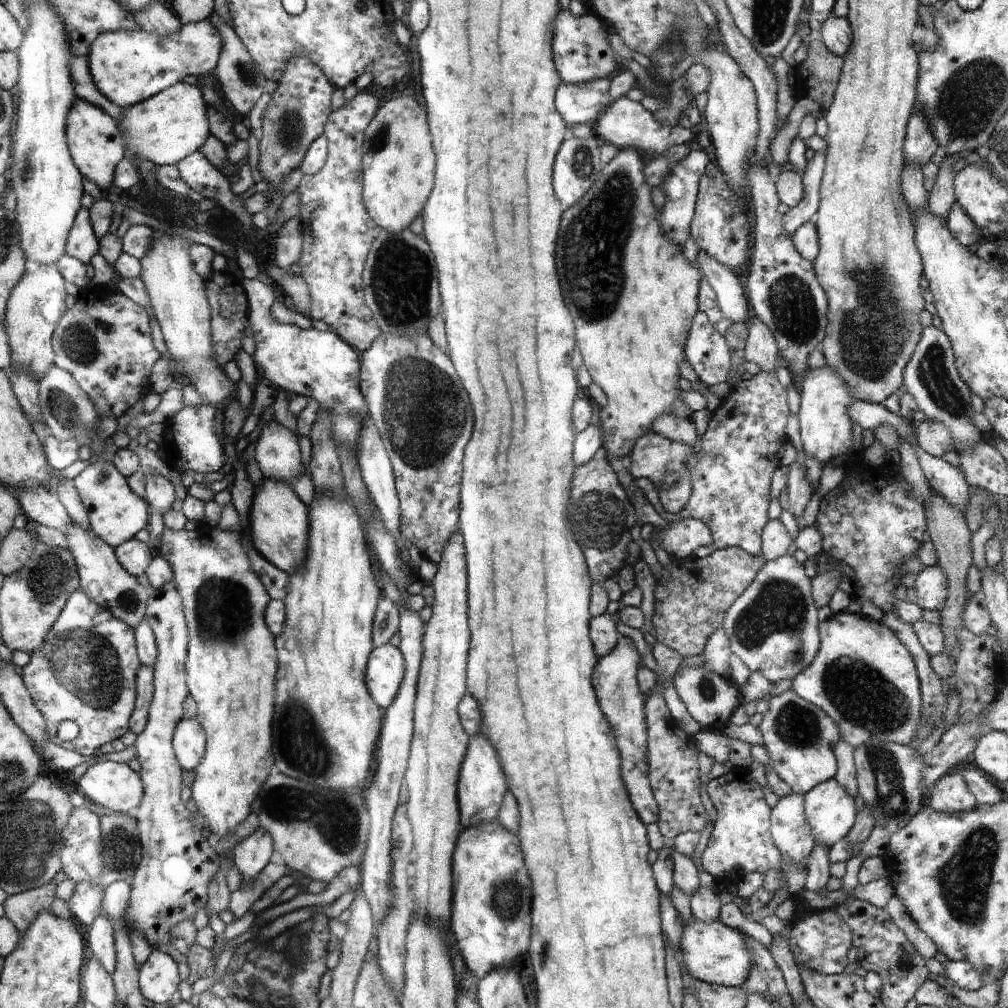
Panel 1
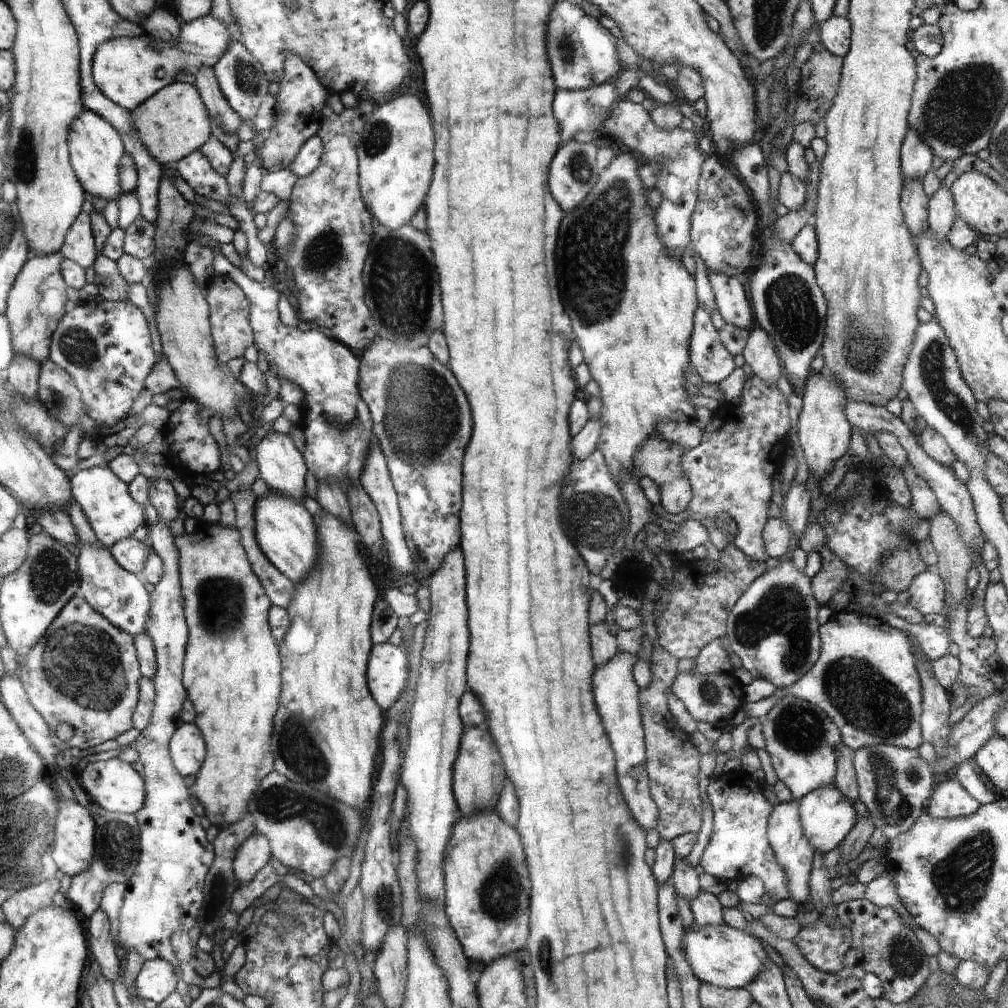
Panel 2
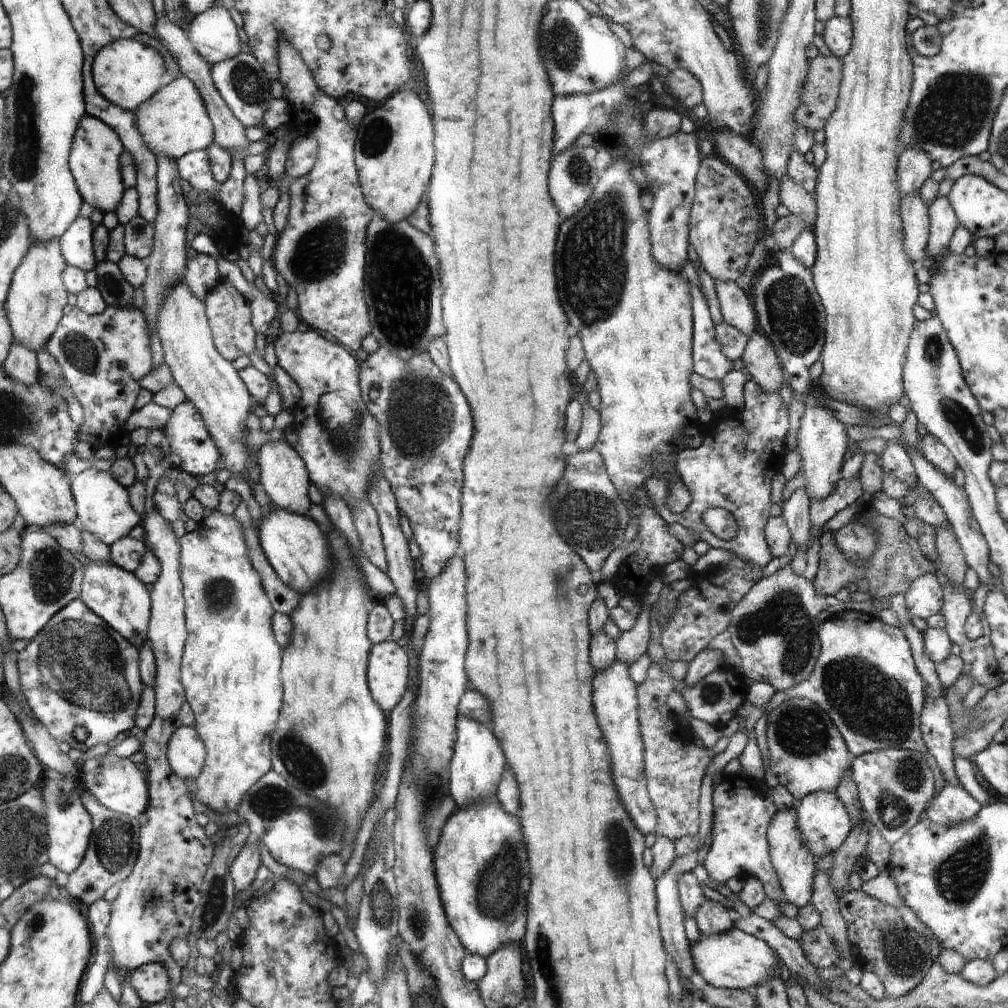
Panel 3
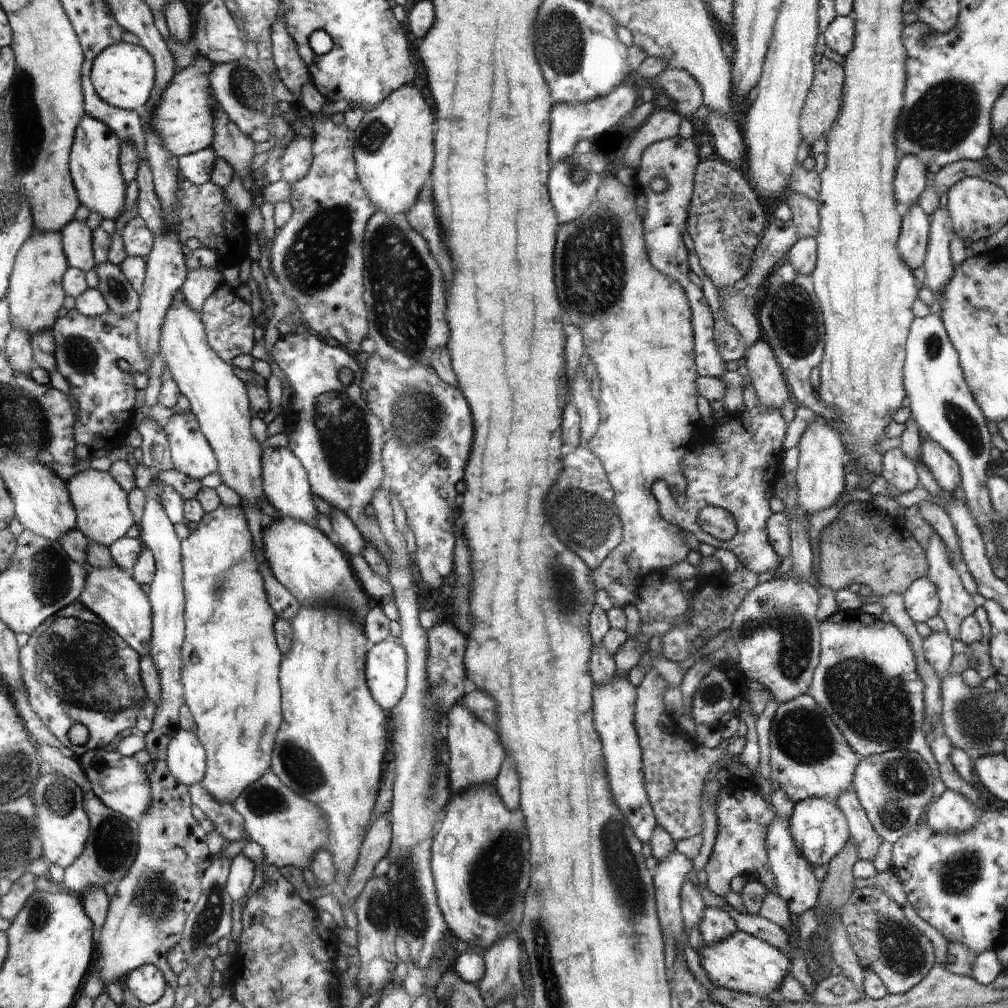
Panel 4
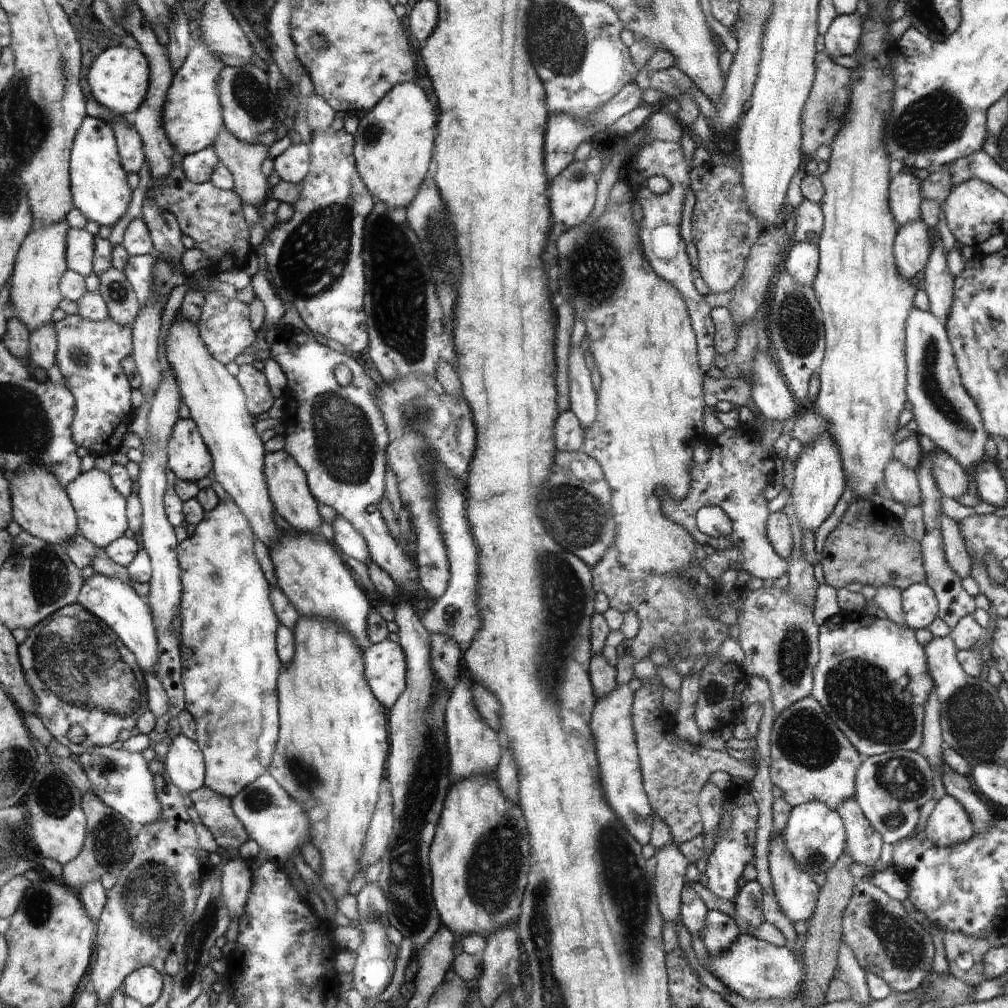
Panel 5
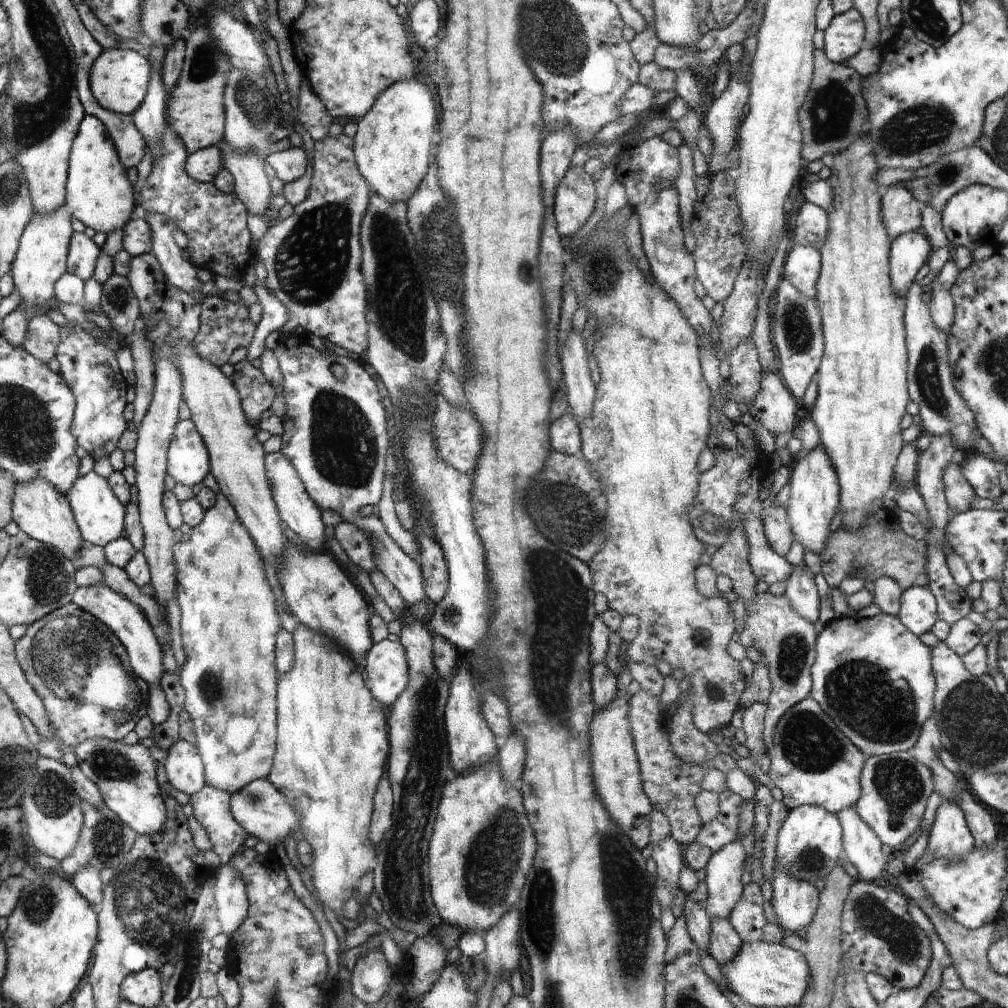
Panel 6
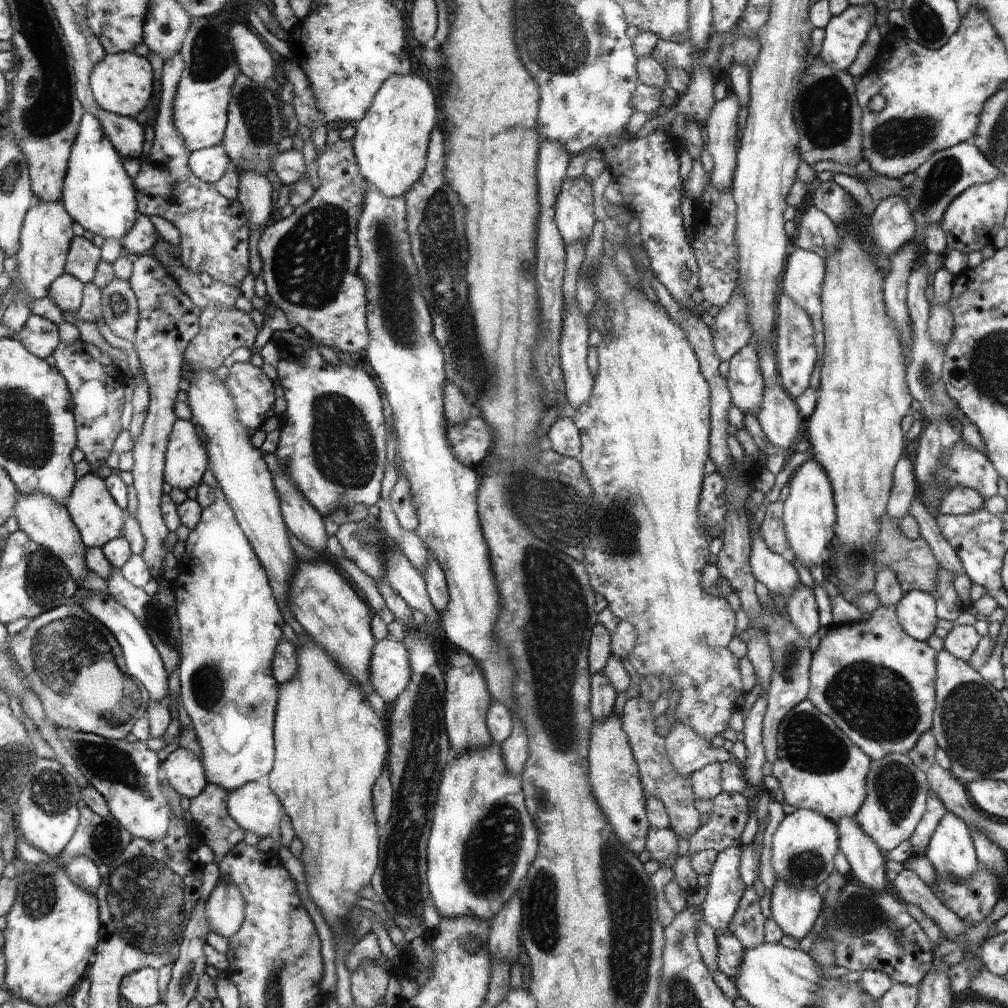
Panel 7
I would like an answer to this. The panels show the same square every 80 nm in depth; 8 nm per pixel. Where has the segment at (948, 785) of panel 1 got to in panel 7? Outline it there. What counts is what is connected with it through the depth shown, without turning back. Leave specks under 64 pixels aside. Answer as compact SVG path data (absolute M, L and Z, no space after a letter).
M948 810L931 836L925 857L940 878L966 878L979 867L969 826Z

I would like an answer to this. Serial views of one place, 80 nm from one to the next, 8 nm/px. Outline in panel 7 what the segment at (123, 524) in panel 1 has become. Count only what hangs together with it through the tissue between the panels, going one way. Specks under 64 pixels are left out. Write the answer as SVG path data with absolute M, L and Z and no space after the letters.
M94 472L87 473L77 482L77 486L64 505L71 516L74 524L81 531L81 537L87 548L104 546L109 540L120 536L122 528L122 508L109 492L104 478L101 478Z

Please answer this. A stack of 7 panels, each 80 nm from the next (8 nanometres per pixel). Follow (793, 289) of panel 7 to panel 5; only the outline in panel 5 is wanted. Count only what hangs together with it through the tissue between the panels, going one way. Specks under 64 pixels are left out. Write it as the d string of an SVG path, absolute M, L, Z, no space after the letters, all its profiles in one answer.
M792 242L787 250L784 270L798 282L812 286L819 265L819 250L815 242Z

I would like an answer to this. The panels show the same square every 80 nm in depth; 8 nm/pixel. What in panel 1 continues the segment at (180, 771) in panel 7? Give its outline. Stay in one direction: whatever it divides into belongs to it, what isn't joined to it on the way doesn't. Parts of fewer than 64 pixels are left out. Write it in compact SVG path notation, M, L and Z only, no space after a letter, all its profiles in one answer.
M182 718L173 735L173 748L182 768L194 771L200 766L207 745L208 740L202 724L195 718Z

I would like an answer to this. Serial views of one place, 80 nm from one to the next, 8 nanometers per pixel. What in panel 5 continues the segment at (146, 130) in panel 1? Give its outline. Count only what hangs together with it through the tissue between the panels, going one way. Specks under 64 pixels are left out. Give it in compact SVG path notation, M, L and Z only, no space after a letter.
M199 38L192 42L185 62L173 76L164 106L163 125L176 153L184 156L197 153L216 142L221 124L224 123L220 97L217 95L217 76L223 66Z

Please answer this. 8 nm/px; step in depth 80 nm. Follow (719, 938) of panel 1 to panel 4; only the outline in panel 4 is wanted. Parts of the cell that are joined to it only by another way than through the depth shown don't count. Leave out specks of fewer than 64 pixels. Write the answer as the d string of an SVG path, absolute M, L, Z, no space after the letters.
M740 930L726 940L702 945L698 954L712 984L739 993L773 995L774 990L780 990L784 978L790 973L791 960L780 949L774 948L769 941Z

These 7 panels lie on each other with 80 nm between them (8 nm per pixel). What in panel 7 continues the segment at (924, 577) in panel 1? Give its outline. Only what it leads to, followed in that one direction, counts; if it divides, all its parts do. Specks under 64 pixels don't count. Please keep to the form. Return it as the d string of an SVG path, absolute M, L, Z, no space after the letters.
M911 590L904 593L895 611L908 636L927 641L934 634L939 618L934 597L929 592Z

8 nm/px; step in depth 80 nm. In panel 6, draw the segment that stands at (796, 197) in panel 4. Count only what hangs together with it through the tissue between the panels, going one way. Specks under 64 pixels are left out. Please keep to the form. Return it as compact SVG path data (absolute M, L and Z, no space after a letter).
M804 200L794 223L791 242L819 250L826 238L828 225L827 212L820 206Z

